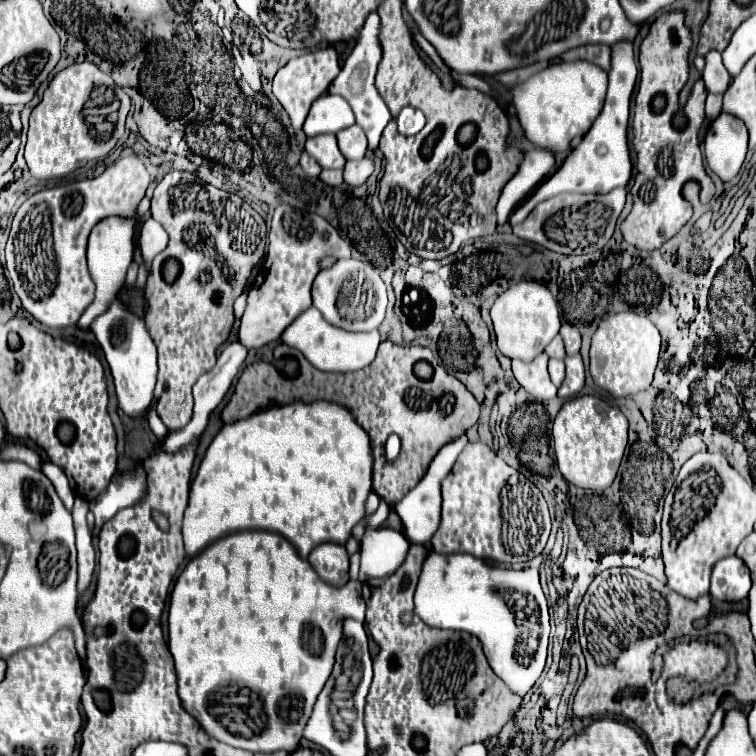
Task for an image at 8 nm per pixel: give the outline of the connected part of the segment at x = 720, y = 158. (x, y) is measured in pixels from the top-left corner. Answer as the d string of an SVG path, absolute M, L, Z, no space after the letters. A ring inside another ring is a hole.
M722 113L708 129L704 139L704 155L708 167L722 179L730 181L738 175L748 151L748 131L744 121Z

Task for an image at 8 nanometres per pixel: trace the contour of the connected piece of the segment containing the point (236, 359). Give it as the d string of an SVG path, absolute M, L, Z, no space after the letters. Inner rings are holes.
M234 341L234 343L228 343L228 345L226 345L226 349L222 351L222 355L218 357L218 363L214 365L214 369L208 371L208 373L204 373L204 375L196 381L196 385L194 385L194 419L188 423L188 427L184 427L184 429L180 429L180 431L172 431L172 433L166 437L166 441L164 441L164 445L162 445L164 451L178 451L180 447L192 443L192 441L206 429L210 413L220 405L222 397L226 395L228 387L232 385L232 379L236 377L238 369L242 367L246 355L248 355L248 349L246 349L240 341Z

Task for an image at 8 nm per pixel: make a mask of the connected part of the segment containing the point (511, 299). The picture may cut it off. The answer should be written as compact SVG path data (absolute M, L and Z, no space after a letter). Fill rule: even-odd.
M520 281L506 289L490 309L496 343L502 355L520 361L536 359L560 331L560 311L550 289L538 281Z

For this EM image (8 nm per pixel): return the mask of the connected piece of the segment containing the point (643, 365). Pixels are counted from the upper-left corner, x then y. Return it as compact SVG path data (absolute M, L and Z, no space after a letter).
M616 313L602 318L590 346L590 375L594 383L612 397L628 397L644 391L652 383L652 375L660 357L660 333L645 315Z

